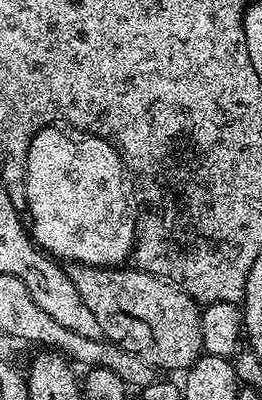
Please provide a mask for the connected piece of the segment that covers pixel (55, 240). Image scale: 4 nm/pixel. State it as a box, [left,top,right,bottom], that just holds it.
[25,126,137,268]

